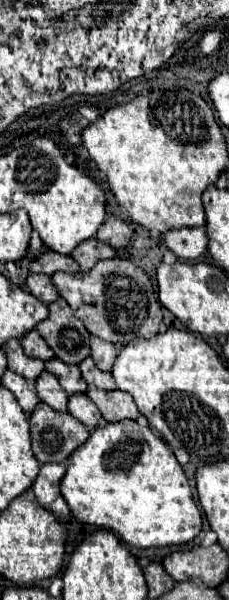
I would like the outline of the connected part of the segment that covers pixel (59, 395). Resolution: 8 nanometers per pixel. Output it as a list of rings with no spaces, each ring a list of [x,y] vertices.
[[[43,371],[41,377],[35,381],[35,387],[37,387],[37,393],[43,399],[43,403],[53,407],[55,411],[67,411],[67,399],[69,399],[69,395],[59,385],[55,375],[51,375],[49,371]]]

